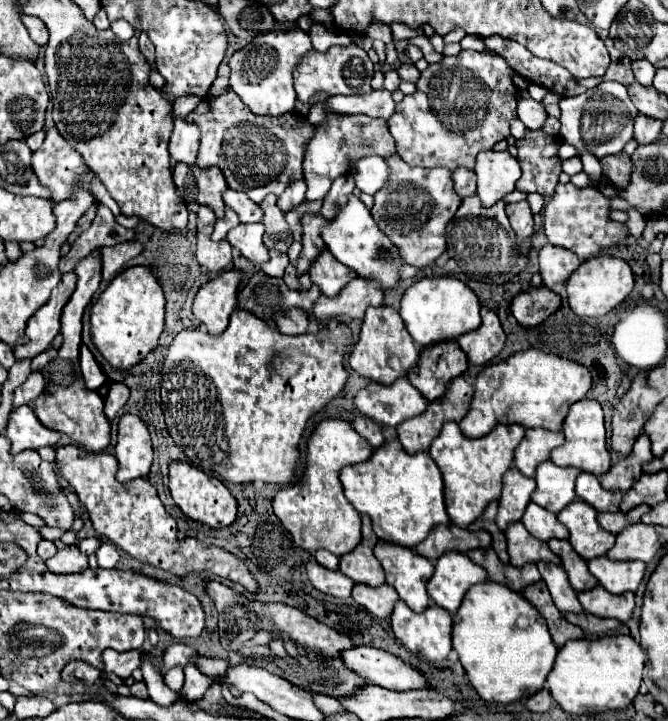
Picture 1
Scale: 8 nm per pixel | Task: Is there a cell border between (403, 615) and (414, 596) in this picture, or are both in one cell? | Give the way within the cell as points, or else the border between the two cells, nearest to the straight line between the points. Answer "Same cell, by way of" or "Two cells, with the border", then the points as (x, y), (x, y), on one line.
Two cells, with the border (400, 599), (405, 604), (408, 604), (409, 608), (418, 613), (423, 612), (431, 603)

